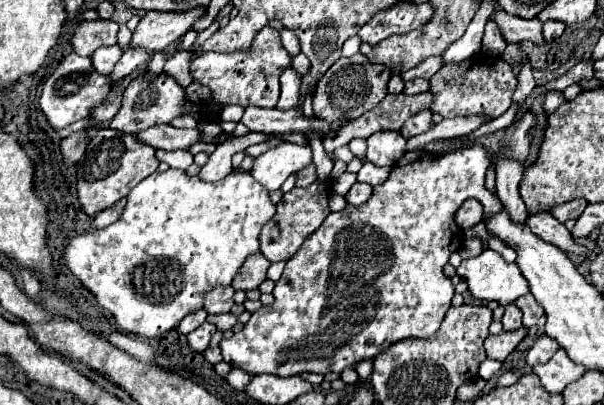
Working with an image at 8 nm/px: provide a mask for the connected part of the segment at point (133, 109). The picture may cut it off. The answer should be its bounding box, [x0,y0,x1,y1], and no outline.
[109,72,203,134]

